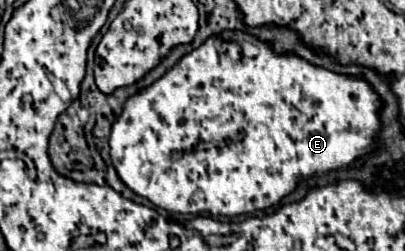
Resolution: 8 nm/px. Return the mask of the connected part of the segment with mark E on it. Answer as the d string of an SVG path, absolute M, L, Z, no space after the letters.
M209 37L199 49L185 55L167 75L163 75L159 81L155 81L145 91L133 95L127 99L121 117L111 127L109 147L111 147L111 161L117 169L121 181L135 191L137 195L149 199L153 205L163 207L167 211L175 213L211 213L211 215L243 215L257 209L271 207L279 203L291 189L297 185L299 177L307 177L317 173L327 173L331 169L345 169L351 163L361 163L361 155L371 151L375 147L373 137L379 133L379 101L371 87L361 79L351 79L345 75L335 75L327 69L313 67L301 57L295 55L277 55L269 45L263 45L263 53L259 53L255 59L243 59L239 55L239 45L235 41L225 41L221 37Z

